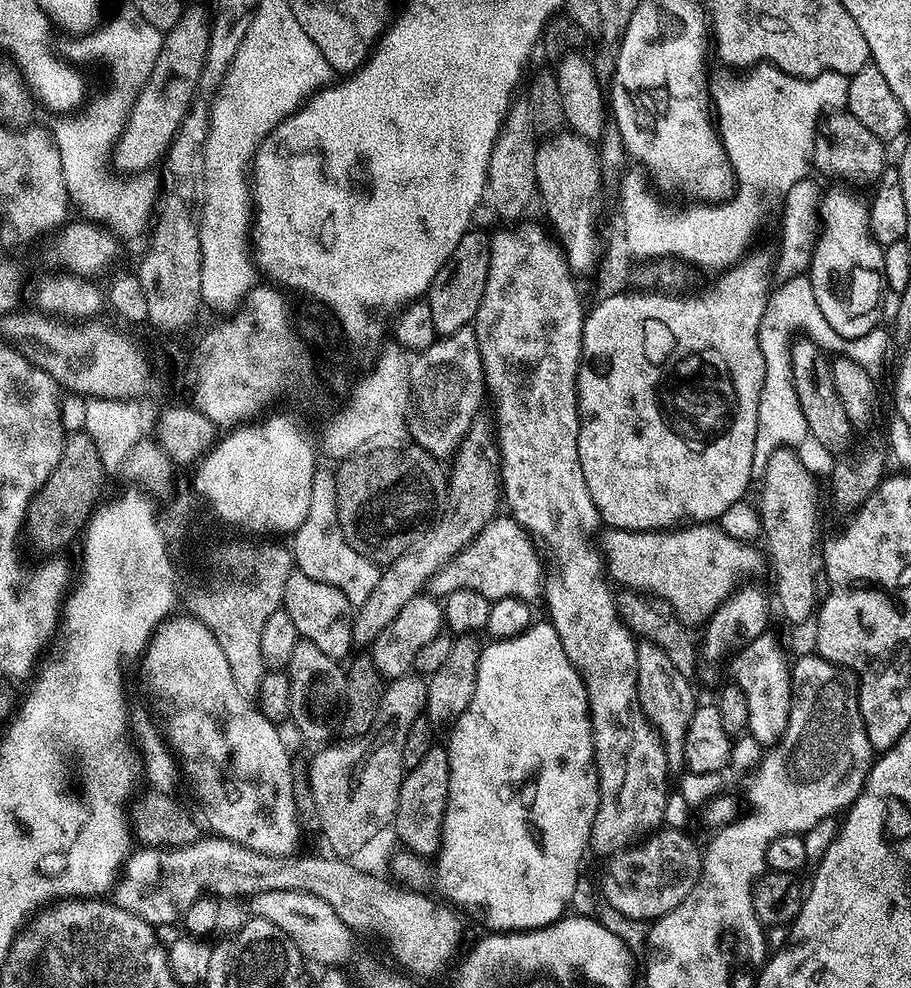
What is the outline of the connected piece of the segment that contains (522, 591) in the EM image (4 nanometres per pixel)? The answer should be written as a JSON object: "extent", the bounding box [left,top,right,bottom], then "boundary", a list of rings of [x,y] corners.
{"extent":[426,514,546,602],"boundary":[[[508,514],[497,515],[457,556],[447,560],[433,574],[426,585],[427,591],[436,598],[448,596],[454,590],[474,590],[493,602],[500,599],[518,599],[525,602],[540,600],[546,585],[546,571],[544,572],[544,564],[540,561],[536,548],[538,549],[537,541],[517,520],[512,519]]]}

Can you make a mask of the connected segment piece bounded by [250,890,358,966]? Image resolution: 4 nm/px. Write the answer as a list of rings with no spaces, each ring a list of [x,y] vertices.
[[[266,890],[251,897],[250,904],[251,915],[257,920],[274,922],[274,926],[278,926],[278,930],[282,930],[282,934],[286,934],[294,946],[298,946],[305,961],[313,960],[321,966],[344,966],[353,959],[357,933],[348,928],[346,922],[334,914],[333,908],[327,902],[322,902],[322,898],[314,898],[314,894],[298,890]]]

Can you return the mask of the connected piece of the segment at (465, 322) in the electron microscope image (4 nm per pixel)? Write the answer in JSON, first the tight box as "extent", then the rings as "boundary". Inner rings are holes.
{"extent":[426,228,489,337],"boundary":[[[472,228],[463,236],[458,247],[451,254],[442,270],[435,275],[434,282],[428,287],[426,299],[430,306],[434,328],[439,337],[449,336],[458,330],[469,327],[481,305],[485,292],[486,274],[489,273],[489,235]]]}

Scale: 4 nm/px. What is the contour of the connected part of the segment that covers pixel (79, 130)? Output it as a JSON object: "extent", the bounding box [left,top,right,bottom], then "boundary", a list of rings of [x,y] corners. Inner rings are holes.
{"extent":[50,87,158,237],"boundary":[[[105,87],[101,92],[101,96],[94,97],[92,101],[89,99],[75,114],[57,115],[56,121],[50,124],[50,131],[56,139],[58,154],[62,158],[62,178],[66,182],[71,207],[75,211],[77,208],[80,211],[77,213],[83,219],[107,228],[117,237],[136,236],[144,227],[147,229],[153,219],[154,209],[158,204],[158,180],[148,170],[125,176],[114,171],[112,154],[117,142],[120,141],[120,136],[124,133],[124,127],[128,124],[130,102],[123,94],[116,92],[116,88]]]}

